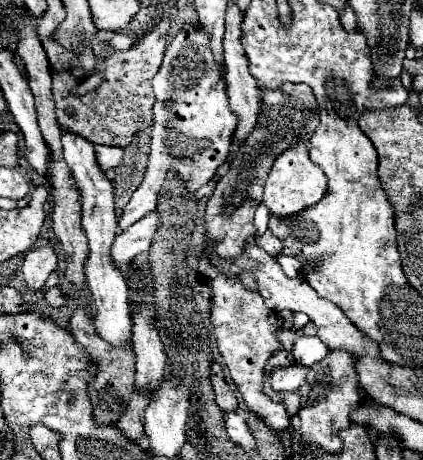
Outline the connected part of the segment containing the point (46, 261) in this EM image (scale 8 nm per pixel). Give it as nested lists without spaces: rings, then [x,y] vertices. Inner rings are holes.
[[[44,246],[44,248],[38,248],[38,250],[26,252],[24,266],[22,266],[26,290],[30,294],[32,292],[38,292],[44,286],[44,282],[48,280],[48,276],[56,270],[56,264],[58,264],[56,252],[50,246]]]

